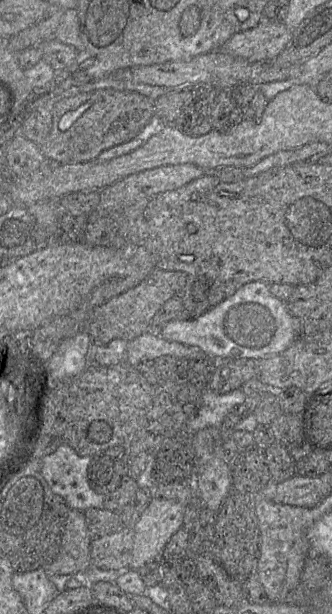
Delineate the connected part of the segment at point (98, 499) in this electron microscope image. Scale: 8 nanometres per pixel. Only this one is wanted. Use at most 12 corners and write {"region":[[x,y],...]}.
{"region":[[62,443],[43,478],[70,509],[103,508],[88,482],[92,457]]}

